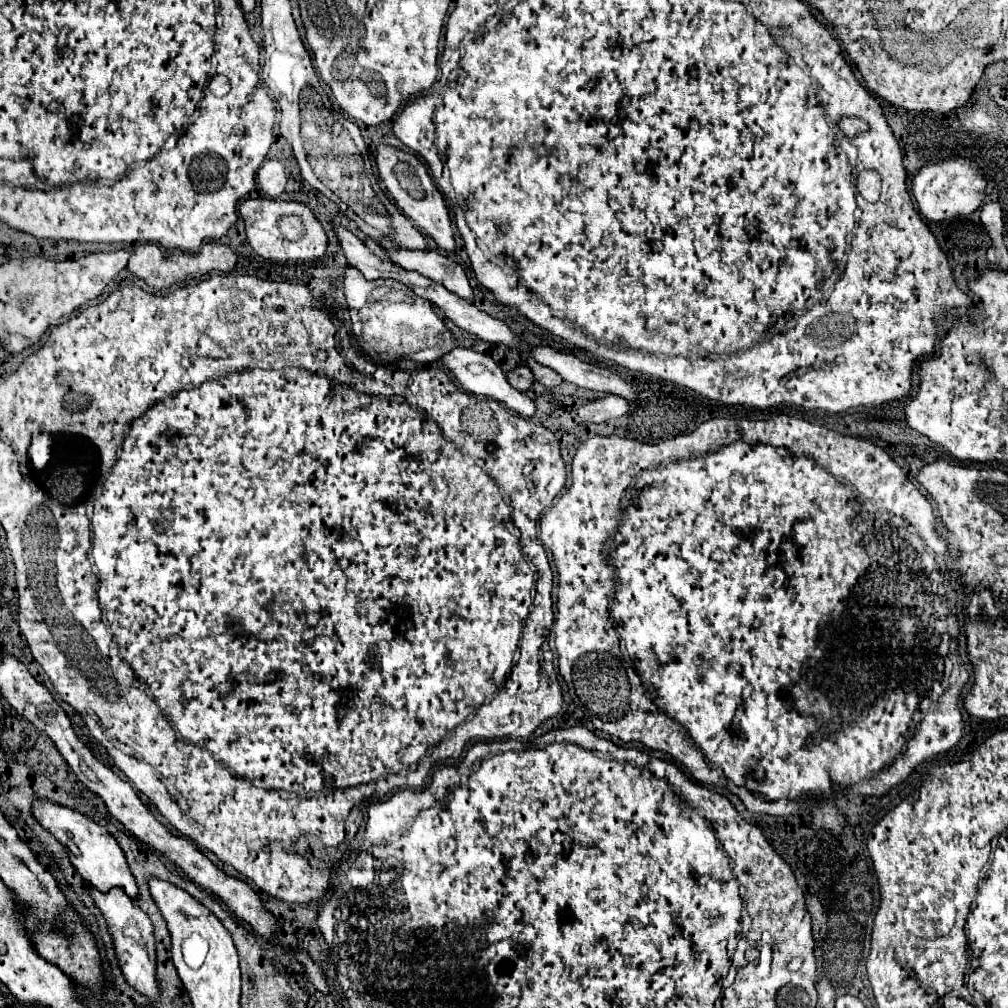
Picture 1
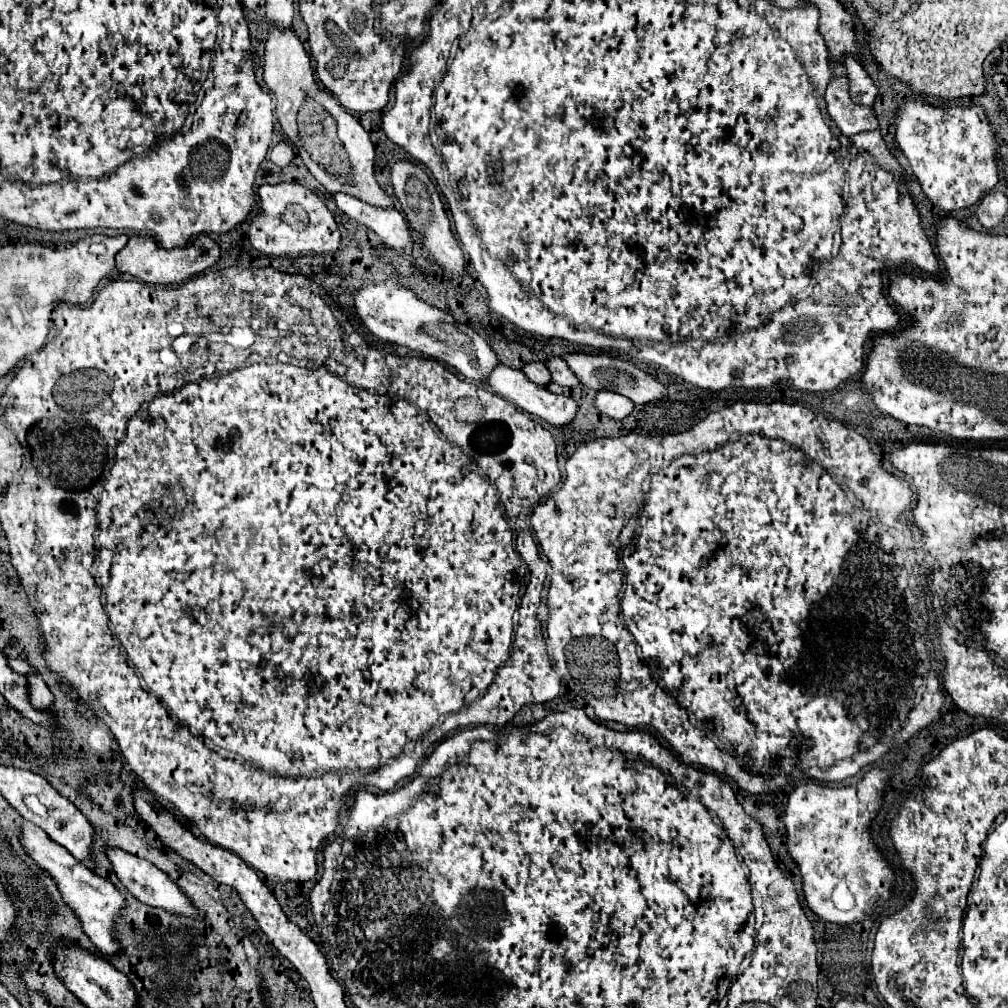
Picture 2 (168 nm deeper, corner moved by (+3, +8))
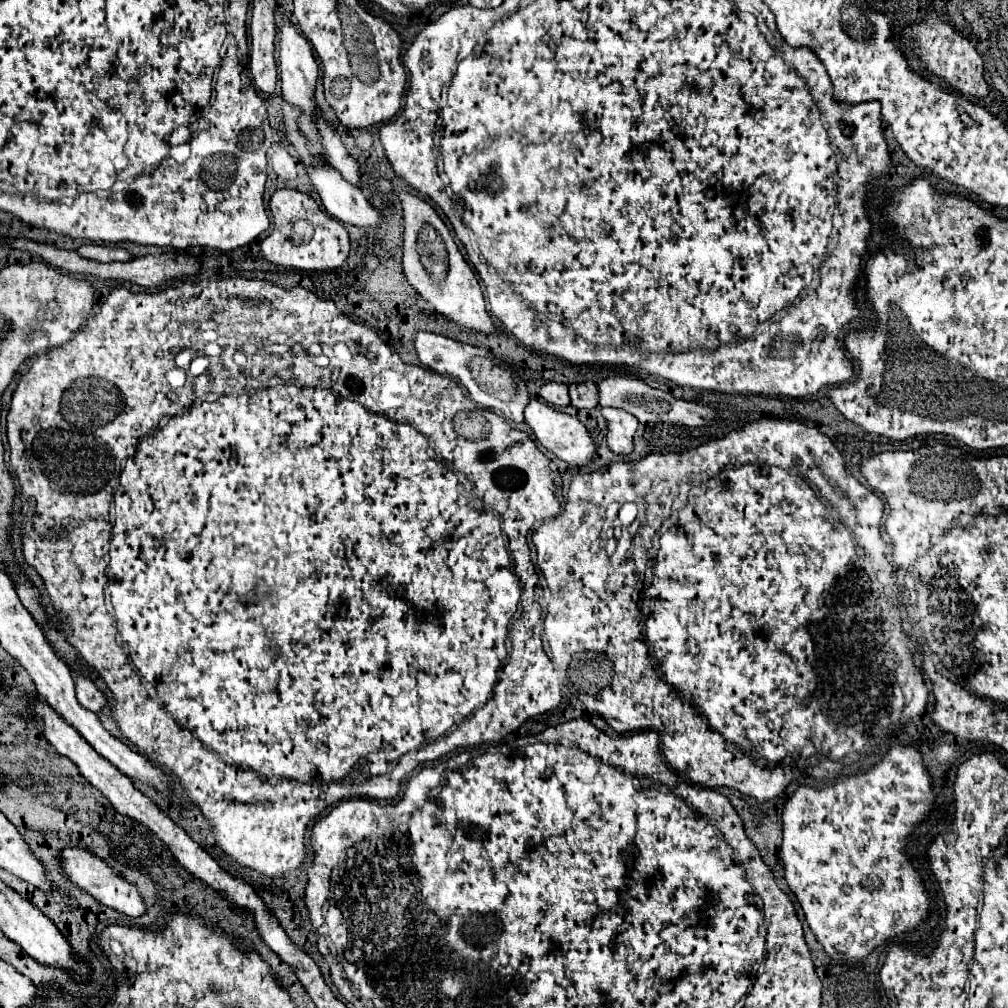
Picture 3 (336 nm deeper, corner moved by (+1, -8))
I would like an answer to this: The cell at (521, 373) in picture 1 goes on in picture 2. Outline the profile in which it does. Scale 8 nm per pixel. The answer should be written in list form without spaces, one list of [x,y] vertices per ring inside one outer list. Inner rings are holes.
[[[531,362],[531,364],[523,366],[523,374],[539,386],[547,386],[551,382],[551,372],[543,362]]]

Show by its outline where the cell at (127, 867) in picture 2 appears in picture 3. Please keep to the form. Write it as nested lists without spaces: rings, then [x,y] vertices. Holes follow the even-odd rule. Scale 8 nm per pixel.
[[[65,848],[61,852],[61,866],[65,870],[65,874],[81,888],[85,888],[89,894],[93,894],[101,904],[117,910],[117,912],[123,912],[131,918],[139,918],[145,914],[147,906],[143,902],[143,896],[141,892],[137,890],[135,884],[131,884],[129,880],[125,880],[123,876],[119,876],[105,860],[101,860],[97,854],[89,852],[89,850],[83,850],[83,848]]]

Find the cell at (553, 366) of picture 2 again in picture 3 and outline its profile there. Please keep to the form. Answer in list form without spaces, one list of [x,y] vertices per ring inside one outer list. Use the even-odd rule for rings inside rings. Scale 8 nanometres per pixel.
[[[587,380],[581,384],[569,384],[569,398],[571,398],[571,406],[575,406],[577,410],[591,410],[597,406],[597,386],[595,382]]]

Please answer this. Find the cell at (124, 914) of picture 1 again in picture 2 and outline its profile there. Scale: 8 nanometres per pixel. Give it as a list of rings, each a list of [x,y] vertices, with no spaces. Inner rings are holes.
[[[27,820],[21,822],[21,846],[25,848],[27,856],[33,858],[33,862],[55,880],[63,902],[75,912],[75,916],[81,922],[83,932],[97,946],[97,950],[103,954],[119,952],[121,950],[119,944],[111,938],[111,926],[125,906],[121,892],[107,878],[101,878],[89,868],[85,868],[83,864],[79,864],[79,860],[75,860],[63,846],[55,844],[41,828],[35,828],[35,824]]]

